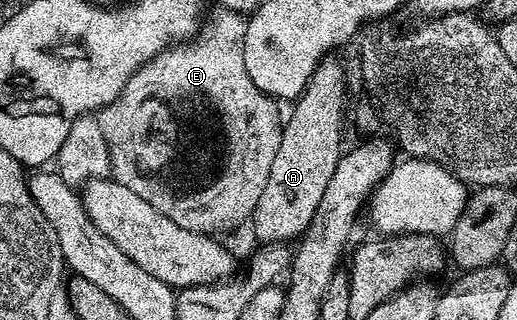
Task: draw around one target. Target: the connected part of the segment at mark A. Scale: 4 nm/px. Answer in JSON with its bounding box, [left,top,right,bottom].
[251,56,346,244]

